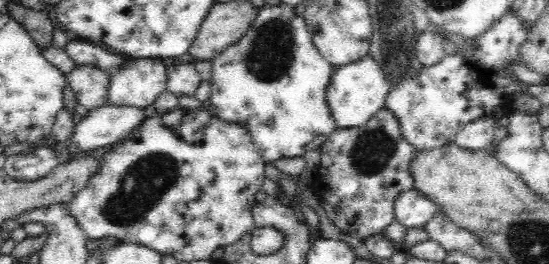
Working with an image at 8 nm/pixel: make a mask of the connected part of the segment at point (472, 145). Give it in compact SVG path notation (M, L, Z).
M480 117L465 124L455 136L455 143L461 149L468 151L486 150L487 146L494 141L494 128L496 120L491 117Z

